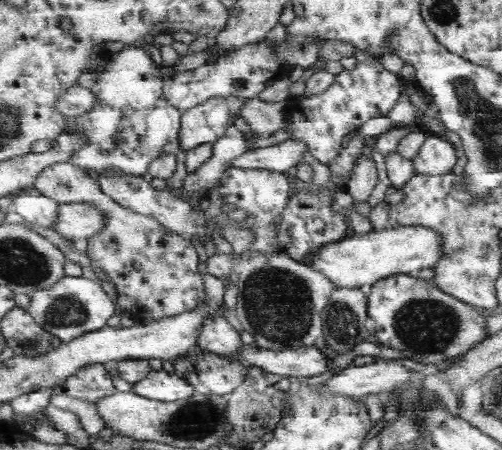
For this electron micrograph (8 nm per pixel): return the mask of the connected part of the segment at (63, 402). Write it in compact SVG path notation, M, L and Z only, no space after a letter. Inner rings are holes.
M52 394L49 398L51 406L57 406L61 410L69 410L77 415L84 430L90 434L97 434L105 428L105 421L97 409L97 403L79 400L78 398L61 394Z

